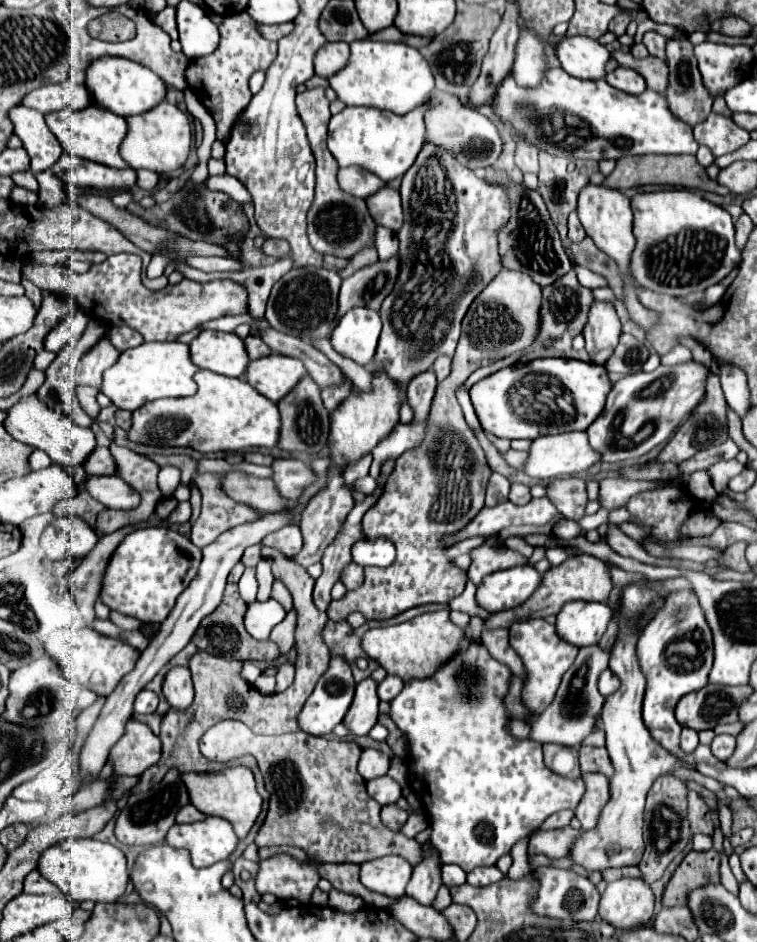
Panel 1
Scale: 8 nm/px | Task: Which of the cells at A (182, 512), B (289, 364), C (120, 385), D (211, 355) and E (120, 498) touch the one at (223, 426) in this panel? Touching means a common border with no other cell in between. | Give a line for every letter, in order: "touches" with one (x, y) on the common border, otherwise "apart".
A: apart
B: touches (259, 391)
C: touches (173, 396)
D: touches (221, 374)
E: apart

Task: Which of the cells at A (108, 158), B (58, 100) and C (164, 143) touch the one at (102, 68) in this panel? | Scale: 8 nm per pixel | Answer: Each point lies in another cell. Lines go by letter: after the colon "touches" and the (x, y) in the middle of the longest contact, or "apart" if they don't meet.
A: touches (109, 109)
B: touches (89, 93)
C: touches (146, 111)

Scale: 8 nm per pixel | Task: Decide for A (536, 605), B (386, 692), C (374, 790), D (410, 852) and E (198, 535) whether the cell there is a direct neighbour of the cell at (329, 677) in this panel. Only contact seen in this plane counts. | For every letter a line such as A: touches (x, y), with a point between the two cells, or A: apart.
A: apart
B: apart
C: apart
D: touches (314, 735)
E: apart

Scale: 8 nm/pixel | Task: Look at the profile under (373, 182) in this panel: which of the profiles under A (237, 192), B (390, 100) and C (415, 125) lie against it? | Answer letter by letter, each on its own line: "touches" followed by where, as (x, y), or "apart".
A: apart
B: apart
C: touches (365, 169)

